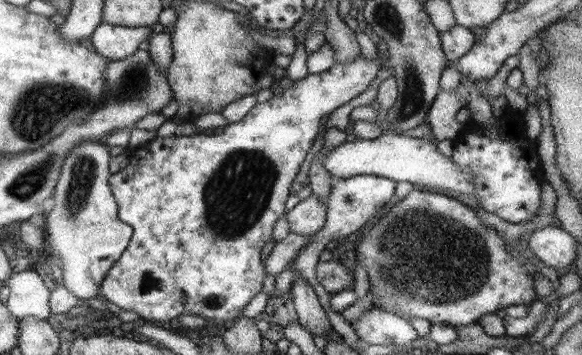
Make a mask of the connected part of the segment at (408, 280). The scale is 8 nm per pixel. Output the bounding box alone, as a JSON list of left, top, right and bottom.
[356,189,538,327]

